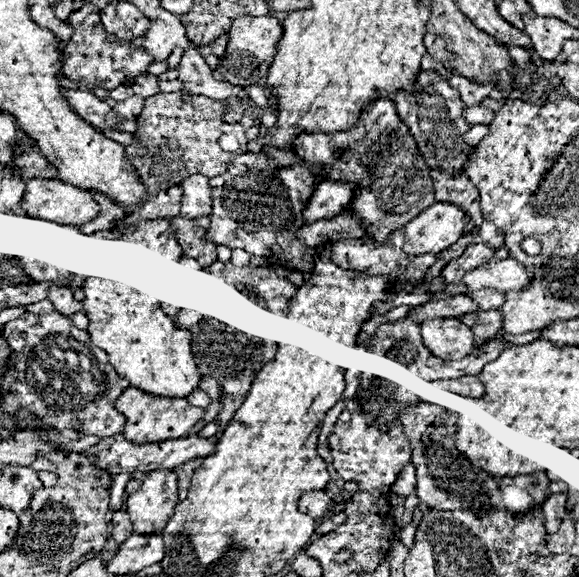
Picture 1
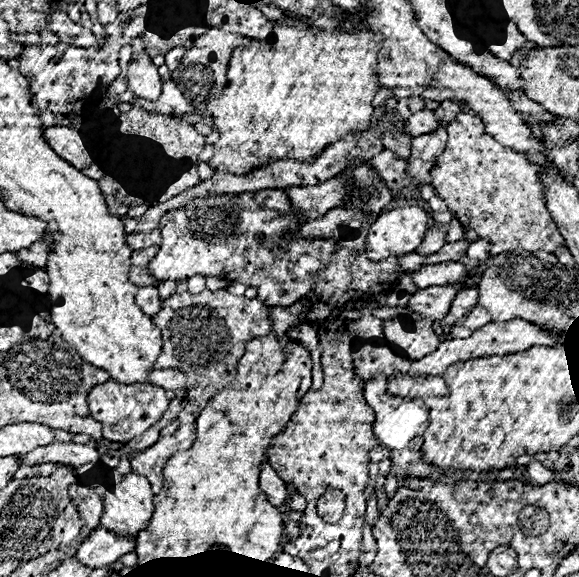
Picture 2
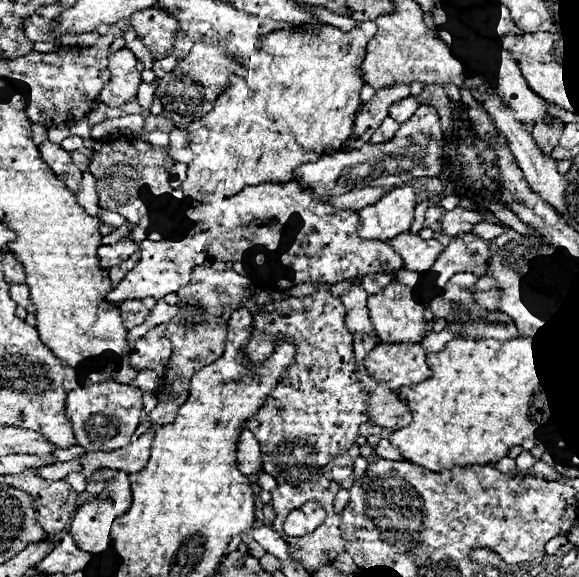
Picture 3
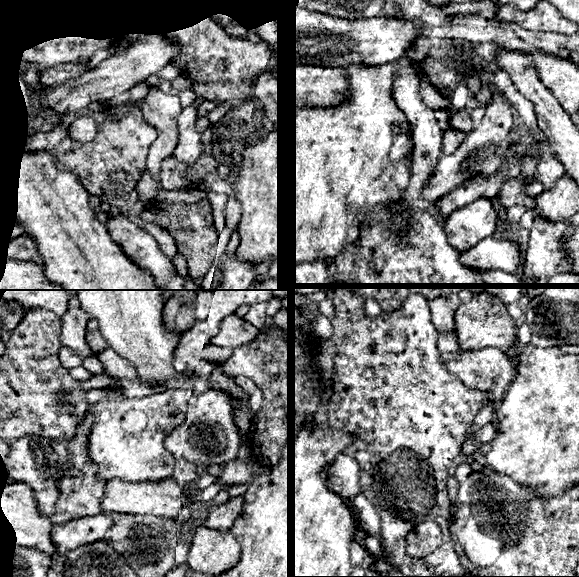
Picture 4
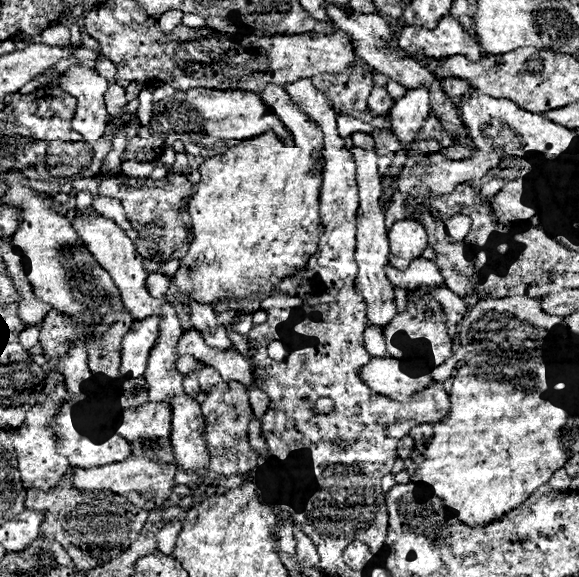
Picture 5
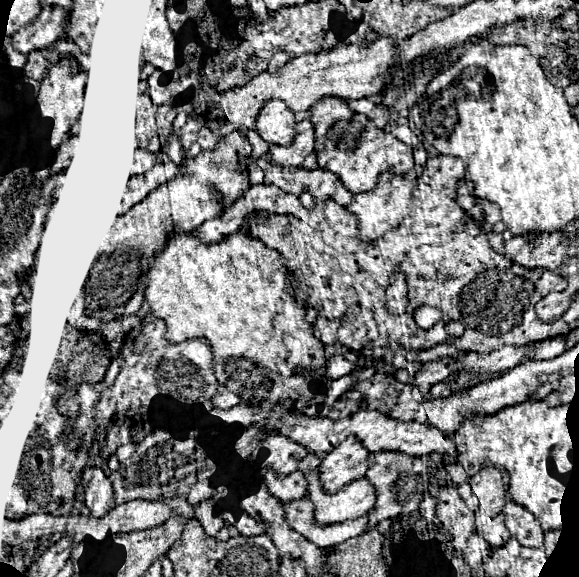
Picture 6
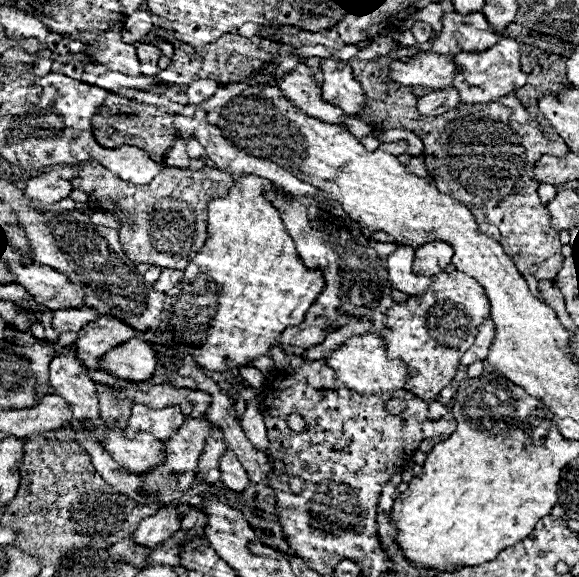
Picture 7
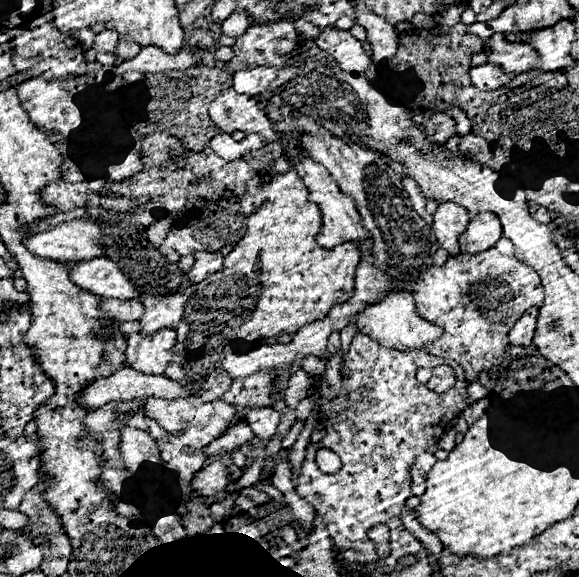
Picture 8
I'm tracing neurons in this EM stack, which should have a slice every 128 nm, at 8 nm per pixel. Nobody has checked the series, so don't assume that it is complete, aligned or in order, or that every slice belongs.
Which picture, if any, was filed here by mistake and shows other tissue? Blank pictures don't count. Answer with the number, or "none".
none

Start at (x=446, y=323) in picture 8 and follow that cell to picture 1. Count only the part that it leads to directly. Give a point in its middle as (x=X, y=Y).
(x=448, y=339)

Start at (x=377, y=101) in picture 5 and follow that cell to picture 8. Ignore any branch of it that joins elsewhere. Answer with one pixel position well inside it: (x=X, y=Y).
(x=489, y=77)

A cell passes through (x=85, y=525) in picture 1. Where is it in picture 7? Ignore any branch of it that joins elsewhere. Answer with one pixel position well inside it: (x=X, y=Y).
(x=4, y=569)

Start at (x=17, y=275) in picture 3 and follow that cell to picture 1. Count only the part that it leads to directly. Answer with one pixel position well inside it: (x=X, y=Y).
(x=110, y=212)

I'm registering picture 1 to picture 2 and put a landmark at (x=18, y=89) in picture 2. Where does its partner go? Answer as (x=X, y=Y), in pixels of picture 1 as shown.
(x=64, y=65)

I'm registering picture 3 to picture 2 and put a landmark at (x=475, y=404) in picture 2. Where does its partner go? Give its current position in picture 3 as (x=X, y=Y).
(x=460, y=387)

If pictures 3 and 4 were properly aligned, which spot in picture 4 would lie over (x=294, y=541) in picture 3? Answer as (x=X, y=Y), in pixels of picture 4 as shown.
(x=412, y=563)

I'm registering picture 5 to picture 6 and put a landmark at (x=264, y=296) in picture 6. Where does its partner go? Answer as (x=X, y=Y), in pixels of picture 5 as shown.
(x=264, y=271)

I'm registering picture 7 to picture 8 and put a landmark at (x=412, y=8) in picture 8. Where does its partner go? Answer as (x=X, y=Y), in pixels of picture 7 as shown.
(x=353, y=37)

